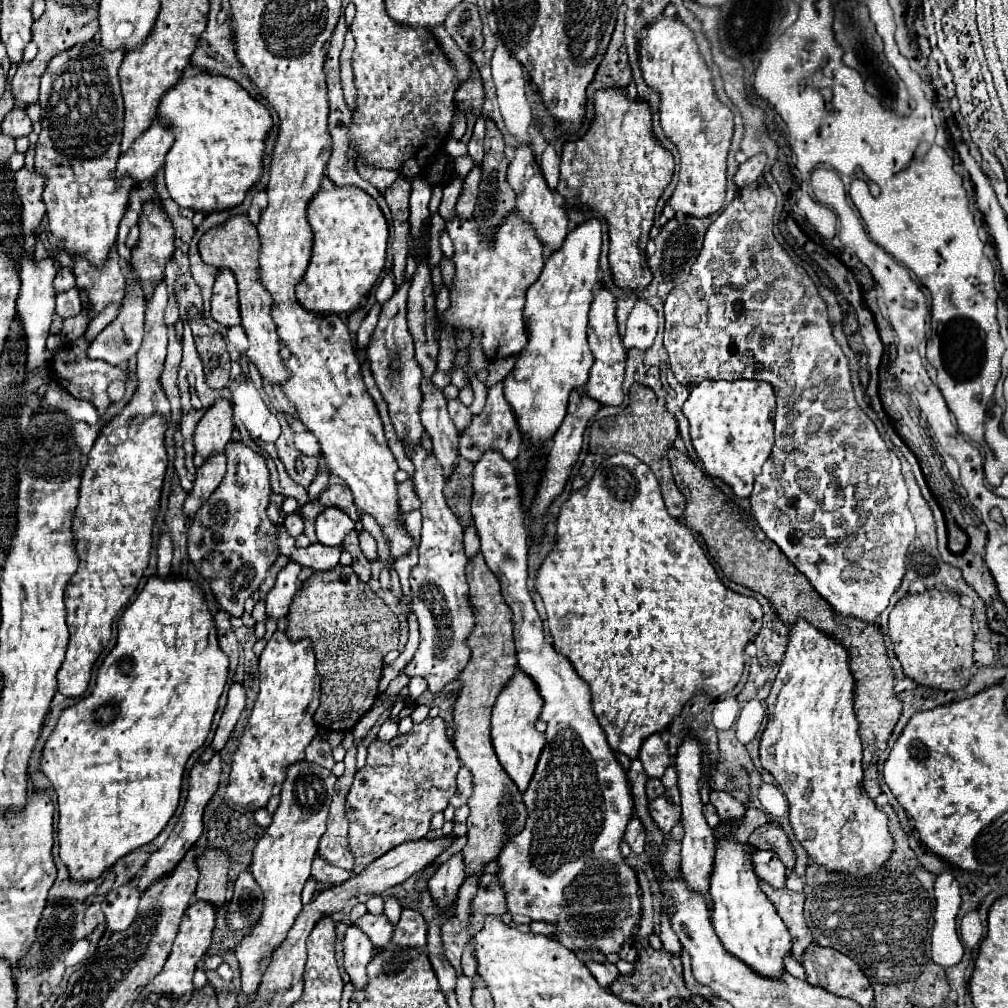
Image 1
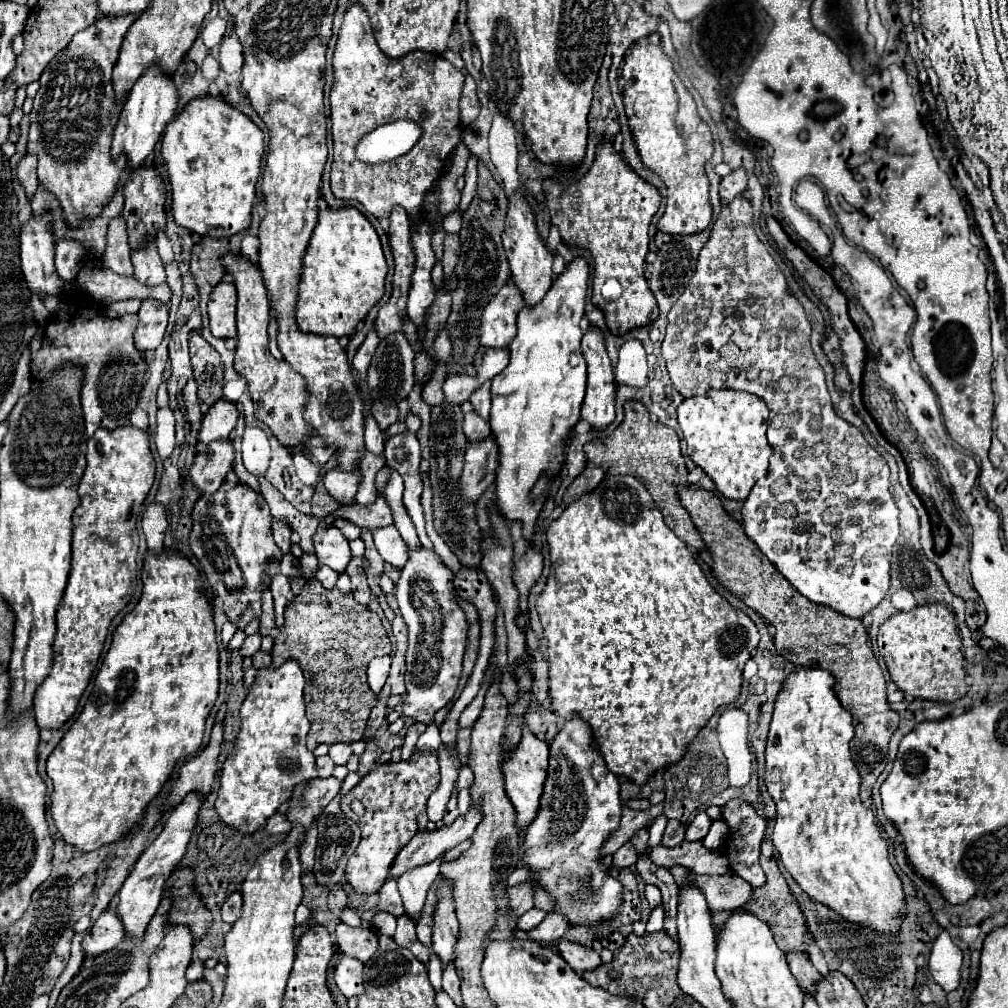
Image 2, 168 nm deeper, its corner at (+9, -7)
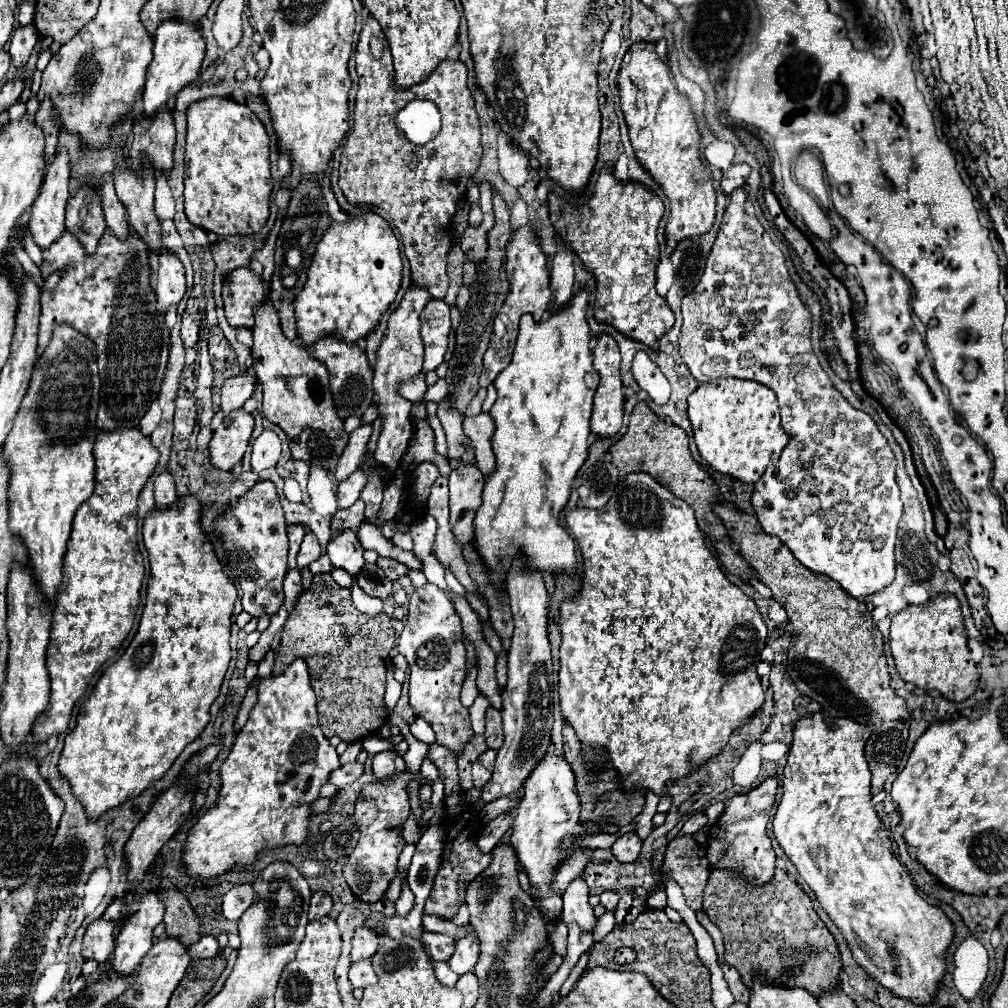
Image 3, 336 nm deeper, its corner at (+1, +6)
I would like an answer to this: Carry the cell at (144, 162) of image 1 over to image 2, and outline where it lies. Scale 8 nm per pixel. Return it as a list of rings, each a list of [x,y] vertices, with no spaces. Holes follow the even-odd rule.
[[[156,67],[148,69],[132,87],[126,105],[122,107],[120,121],[114,131],[112,139],[112,157],[118,159],[120,155],[126,155],[128,165],[132,169],[142,167],[142,163],[152,155],[156,143],[160,141],[160,135],[164,127],[174,119],[176,113],[176,101],[178,101],[178,91],[172,83],[172,79],[166,79]]]

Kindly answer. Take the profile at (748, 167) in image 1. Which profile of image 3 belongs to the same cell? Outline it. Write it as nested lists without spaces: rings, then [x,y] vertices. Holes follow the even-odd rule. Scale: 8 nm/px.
[[[732,164],[730,168],[726,168],[722,172],[722,180],[720,180],[720,188],[724,194],[730,194],[736,188],[742,188],[746,184],[746,178],[750,174],[750,166],[748,164]]]

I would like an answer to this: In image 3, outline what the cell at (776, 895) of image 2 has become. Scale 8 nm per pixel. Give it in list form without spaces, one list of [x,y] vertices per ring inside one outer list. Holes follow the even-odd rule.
[[[776,870],[774,880],[766,886],[746,886],[738,882],[732,874],[712,872],[708,886],[704,890],[704,912],[708,918],[722,930],[726,944],[726,962],[734,966],[742,982],[750,988],[750,972],[762,972],[768,978],[768,984],[782,984],[788,988],[804,988],[810,994],[822,992],[822,988],[830,988],[830,984],[840,984],[842,960],[836,946],[834,936],[828,932],[816,910],[812,908],[812,900],[808,894],[788,878],[786,872]]]

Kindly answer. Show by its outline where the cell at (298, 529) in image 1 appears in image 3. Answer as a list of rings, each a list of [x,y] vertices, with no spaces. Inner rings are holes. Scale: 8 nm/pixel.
[[[308,532],[304,536],[304,542],[300,546],[300,552],[298,552],[298,568],[306,568],[310,566],[314,560],[320,558],[320,544],[316,540],[316,536],[312,532]]]

